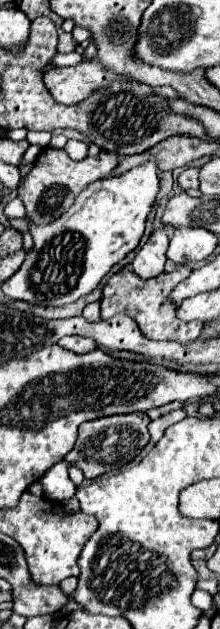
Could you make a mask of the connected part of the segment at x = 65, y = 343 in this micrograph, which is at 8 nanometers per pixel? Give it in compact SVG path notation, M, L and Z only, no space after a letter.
M65 336L57 344L65 350L71 350L71 352L77 352L77 354L85 354L85 352L91 352L91 350L97 348L97 344L93 344L93 340L81 338L81 336Z

